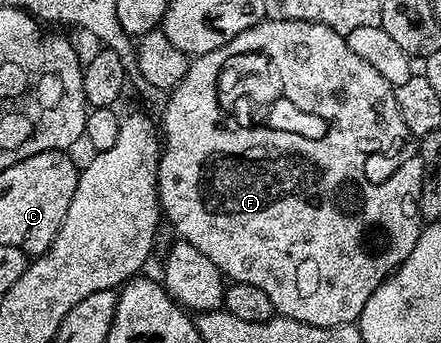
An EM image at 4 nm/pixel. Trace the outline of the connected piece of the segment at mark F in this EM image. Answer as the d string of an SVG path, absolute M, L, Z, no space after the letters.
M266 17L251 29L247 29L231 41L227 41L227 45L223 45L206 55L196 56L190 62L183 81L179 81L179 85L168 92L166 99L169 100L165 103L165 112L162 113L161 119L159 118L159 131L163 136L163 146L161 148L161 160L157 166L157 196L161 199L164 222L173 226L173 231L177 234L176 238L180 242L195 245L195 249L199 249L199 253L204 253L207 261L211 261L221 270L221 274L226 280L235 283L246 283L247 285L259 285L259 289L263 289L263 293L267 293L267 297L271 297L271 305L277 315L286 315L288 319L303 321L307 325L319 325L320 327L338 327L348 323L356 324L363 313L363 305L367 305L367 297L371 297L371 293L375 293L375 289L379 289L379 285L383 285L383 281L388 279L397 268L401 267L403 261L407 261L411 249L415 249L415 241L419 241L423 226L421 211L417 207L419 205L419 193L423 185L421 148L418 140L407 129L407 125L403 125L403 117L399 117L399 105L397 104L397 93L394 87L372 65L367 65L367 61L363 61L363 57L355 54L351 50L351 45L347 45L345 36L339 34L335 29L311 21Z

